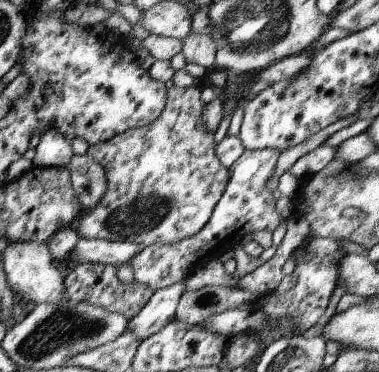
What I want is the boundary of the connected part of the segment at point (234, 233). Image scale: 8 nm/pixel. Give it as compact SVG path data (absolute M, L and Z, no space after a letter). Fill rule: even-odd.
M264 148L264 150L244 150L244 154L228 168L226 188L222 192L222 198L216 202L216 206L212 210L212 216L206 222L206 226L198 234L194 234L194 236L190 236L190 238L186 238L186 240L182 240L178 244L162 246L162 244L156 242L156 244L152 244L148 248L142 248L142 252L138 252L126 264L126 266L132 266L132 280L134 282L142 282L144 286L150 286L152 290L164 290L164 288L170 288L174 284L182 284L188 276L192 276L210 258L212 260L218 260L220 254L226 254L228 250L234 250L248 232L252 232L252 234L258 232L258 230L270 230L272 232L284 220L276 212L276 208L274 208L276 202L272 200L272 192L266 188L266 182L272 178L272 170L274 170L274 164L276 164L278 156L280 156L280 150L272 150L272 148Z

